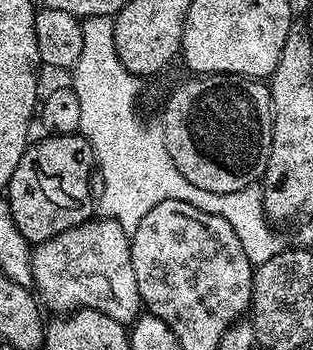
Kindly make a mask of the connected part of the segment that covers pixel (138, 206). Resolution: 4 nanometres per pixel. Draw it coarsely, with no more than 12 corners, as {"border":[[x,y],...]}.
{"border":[[113,18],[71,68],[104,213],[132,232],[163,200],[223,216],[254,268],[283,249],[261,191],[207,192],[137,115]]}

